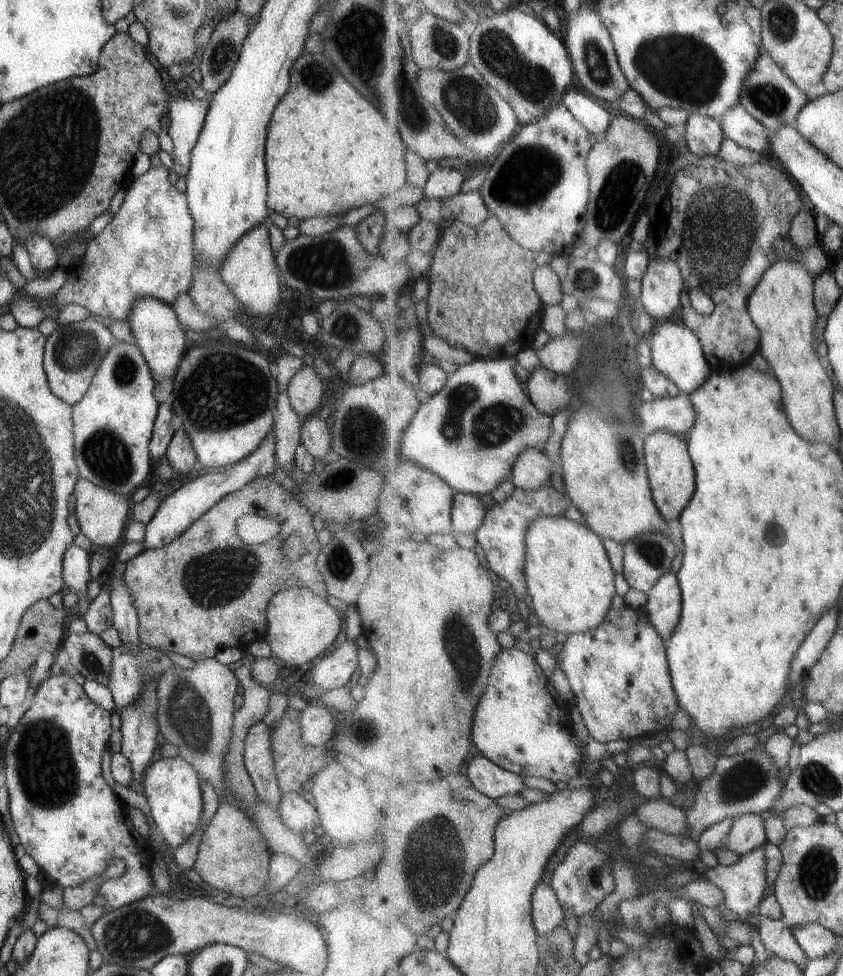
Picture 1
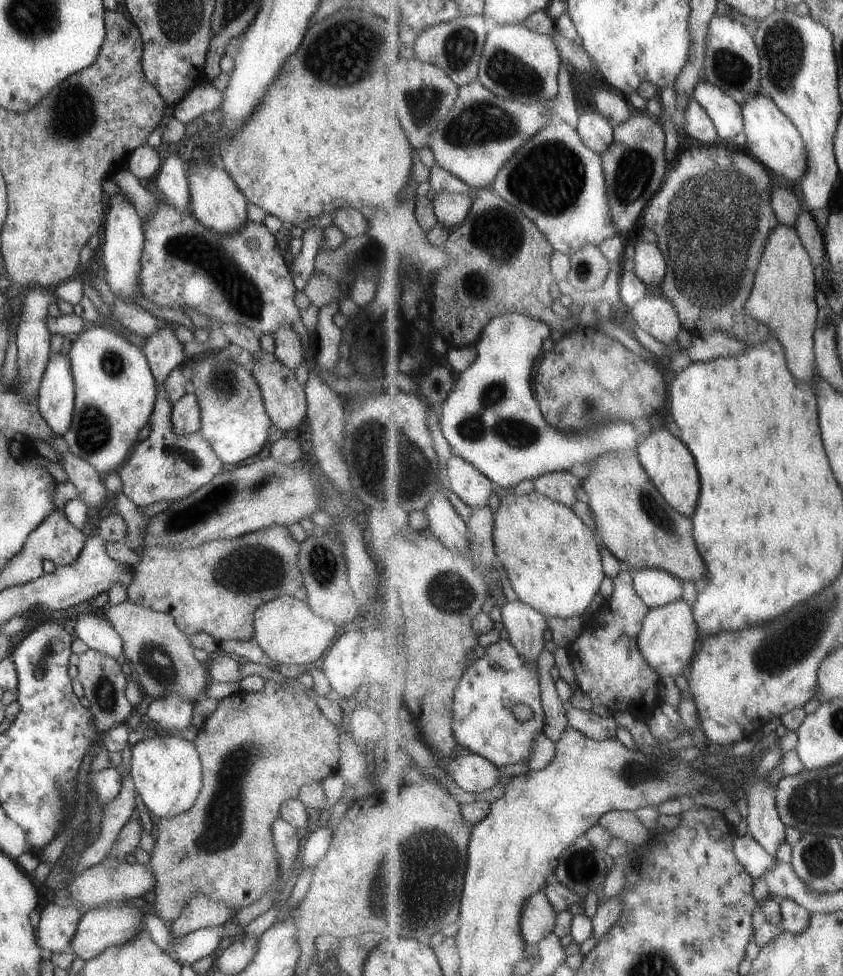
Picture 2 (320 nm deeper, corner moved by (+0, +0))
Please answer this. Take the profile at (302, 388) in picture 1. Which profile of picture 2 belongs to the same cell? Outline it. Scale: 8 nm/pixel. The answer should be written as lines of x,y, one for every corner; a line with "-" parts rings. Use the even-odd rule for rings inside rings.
279,325
272,334
274,357
289,370
303,361
302,346
298,334
289,325

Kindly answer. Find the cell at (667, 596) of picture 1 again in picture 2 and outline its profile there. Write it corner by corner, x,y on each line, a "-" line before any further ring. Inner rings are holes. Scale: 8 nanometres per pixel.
681,599
676,603
650,611
640,632
640,649
648,663
661,677
677,678
679,674
688,675
689,666
695,656
695,647
699,646
698,635
694,610
685,600

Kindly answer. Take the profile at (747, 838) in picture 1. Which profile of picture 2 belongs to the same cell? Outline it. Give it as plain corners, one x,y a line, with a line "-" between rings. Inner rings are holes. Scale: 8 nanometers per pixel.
745,834
742,837
735,836
734,850
741,864
745,865
747,872
752,878
765,876
777,862
777,858
767,852
758,840

